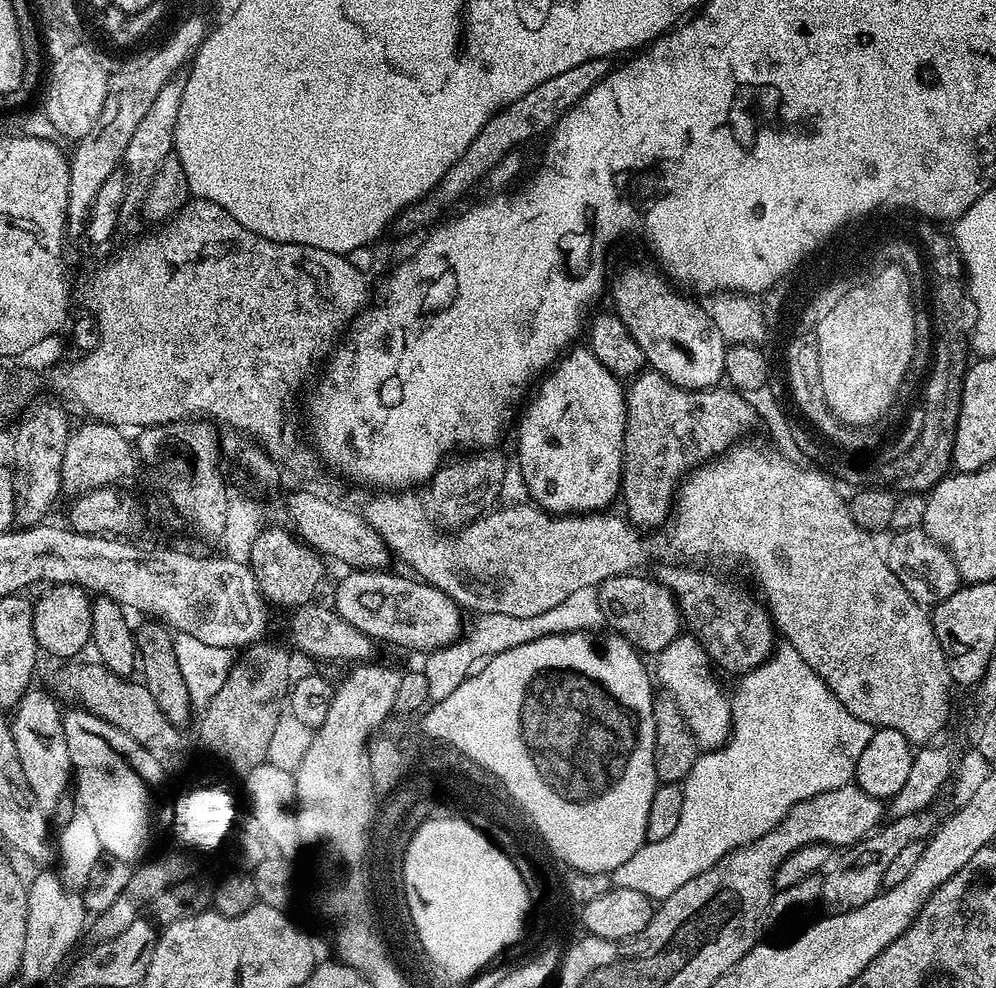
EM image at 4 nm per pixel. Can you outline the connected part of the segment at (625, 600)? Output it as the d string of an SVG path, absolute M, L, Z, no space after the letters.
M629 574L606 578L596 588L598 606L602 606L605 625L619 636L629 640L641 654L659 654L676 640L682 632L680 607L676 605L676 595L660 583L659 579L641 574Z

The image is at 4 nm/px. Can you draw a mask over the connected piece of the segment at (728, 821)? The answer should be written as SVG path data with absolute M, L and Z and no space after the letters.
M777 647L767 662L737 680L740 681L736 689L730 692L732 732L727 743L701 751L694 766L690 766L690 774L682 781L682 815L677 828L662 842L645 842L622 866L614 869L610 875L615 887L638 890L638 894L646 894L653 902L665 900L678 886L686 886L690 878L698 878L698 874L710 870L710 866L735 848L774 830L798 802L853 783L858 758L862 758L862 750L866 750L874 729L862 718L854 718L842 702L832 697L822 678L810 670L798 650Z

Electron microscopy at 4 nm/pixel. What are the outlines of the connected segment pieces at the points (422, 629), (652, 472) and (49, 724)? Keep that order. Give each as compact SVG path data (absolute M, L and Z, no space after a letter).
M352 570L340 580L336 588L336 604L334 611L350 626L354 626L362 634L372 637L373 641L385 640L388 644L397 644L400 648L413 648L419 654L433 652L435 648L444 648L459 640L462 635L462 609L459 604L442 590L432 584L425 584L411 575L399 576L393 570Z
M644 370L627 385L624 397L626 406L626 430L624 431L624 468L620 472L623 511L637 529L659 529L667 521L672 505L685 475L701 464L707 464L723 456L741 439L743 432L758 424L757 414L749 403L749 397L724 386L703 388L695 392L689 388L674 386L662 374Z
M29 687L22 702L18 702L11 713L14 747L18 750L18 762L22 762L26 782L30 782L30 791L34 798L38 798L38 806L42 806L42 810L53 821L65 822L74 813L74 777L64 729L64 712L56 705L57 697L51 691L43 692L36 687Z

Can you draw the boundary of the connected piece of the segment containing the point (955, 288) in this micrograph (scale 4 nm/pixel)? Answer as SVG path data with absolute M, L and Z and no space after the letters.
M935 223L929 227L923 227L922 233L927 239L929 247L929 261L932 263L933 295L935 296L934 301L930 304L931 331L934 333L934 347L931 349L931 369L923 381L927 389L927 416L916 449L912 449L906 459L895 463L889 471L890 478L894 478L894 481L888 488L896 489L901 493L918 492L927 494L932 491L932 487L938 481L949 475L950 469L953 467L952 447L956 437L958 414L962 410L964 374L970 367L968 352L970 353L970 333L976 329L976 307L971 294L968 293L968 282L964 274L964 264L960 260L960 251L956 249L951 235L947 231L939 232L939 227Z

